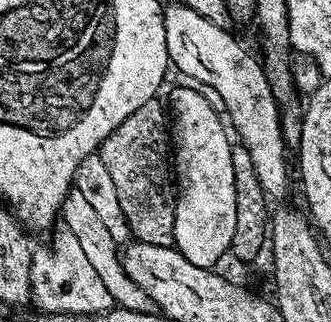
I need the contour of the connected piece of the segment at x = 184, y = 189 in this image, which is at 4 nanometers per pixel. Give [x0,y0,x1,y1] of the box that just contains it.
[170,83,234,269]

